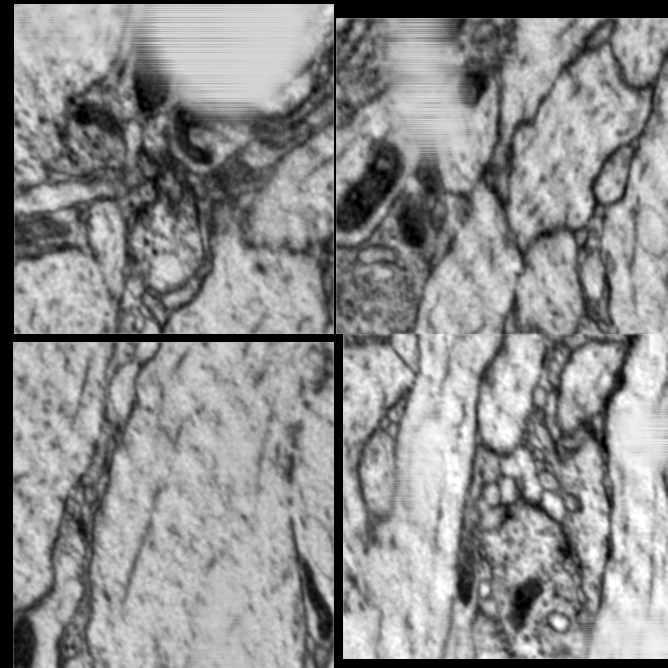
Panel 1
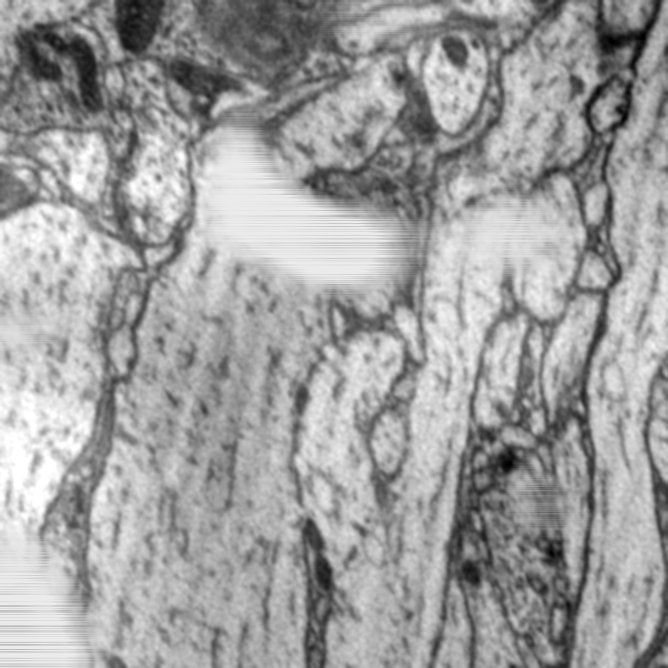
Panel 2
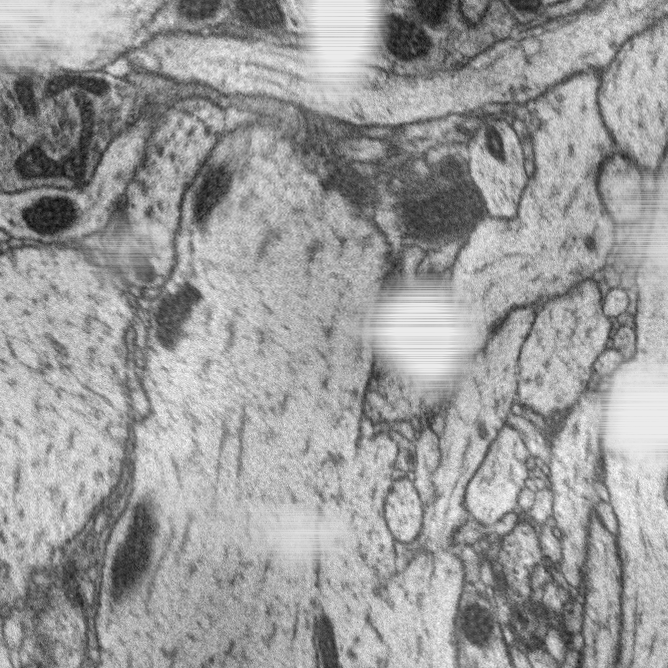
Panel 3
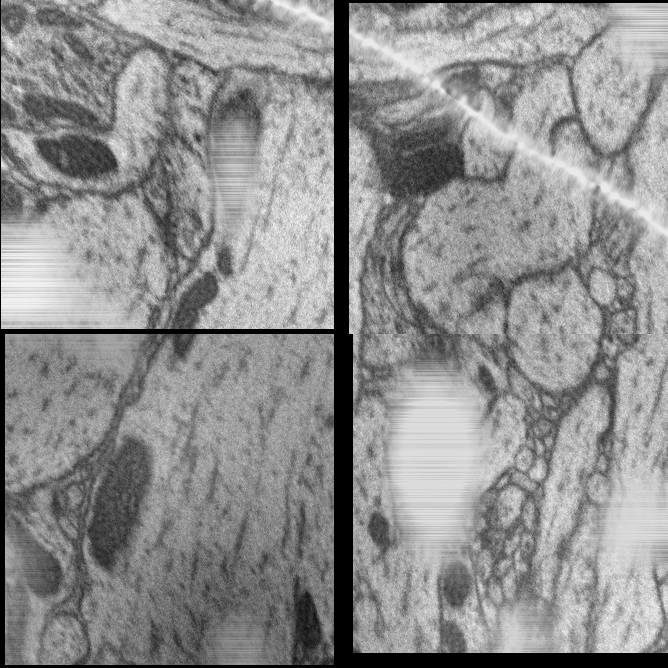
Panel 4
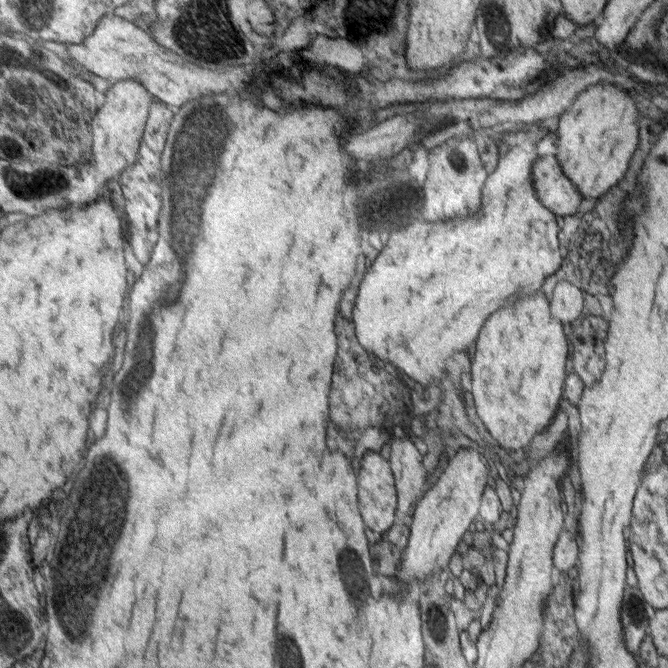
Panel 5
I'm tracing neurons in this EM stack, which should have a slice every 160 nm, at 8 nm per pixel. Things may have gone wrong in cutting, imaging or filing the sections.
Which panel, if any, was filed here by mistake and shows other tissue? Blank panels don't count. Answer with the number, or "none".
none

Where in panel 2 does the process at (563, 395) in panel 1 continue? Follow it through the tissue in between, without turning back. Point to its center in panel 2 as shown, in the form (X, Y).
(565, 358)

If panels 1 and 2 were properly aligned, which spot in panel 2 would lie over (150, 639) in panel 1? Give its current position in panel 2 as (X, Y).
(142, 610)

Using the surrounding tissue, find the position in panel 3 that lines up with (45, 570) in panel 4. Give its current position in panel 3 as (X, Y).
(63, 654)

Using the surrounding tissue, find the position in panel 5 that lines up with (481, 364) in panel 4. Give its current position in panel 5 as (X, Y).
(439, 404)

